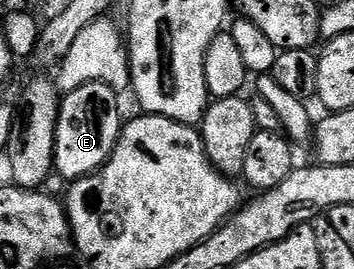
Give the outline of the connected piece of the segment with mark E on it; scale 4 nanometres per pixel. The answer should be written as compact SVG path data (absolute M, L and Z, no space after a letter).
M90 82L70 91L59 103L59 120L55 137L54 173L66 180L94 174L109 160L115 150L125 117L119 111L120 95L100 82Z

